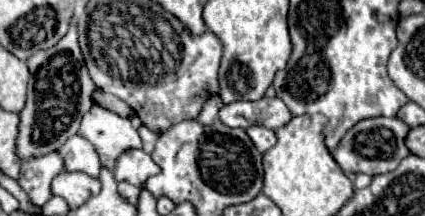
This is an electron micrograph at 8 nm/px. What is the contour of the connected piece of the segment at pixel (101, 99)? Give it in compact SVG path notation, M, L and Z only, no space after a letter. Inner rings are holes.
M95 89L93 101L95 101L97 105L101 105L101 107L113 111L113 113L117 113L119 117L129 117L129 115L133 113L133 109L131 109L125 101L121 101L119 97L115 97L115 95L111 95L111 93L105 93L105 91L101 91L101 89Z

